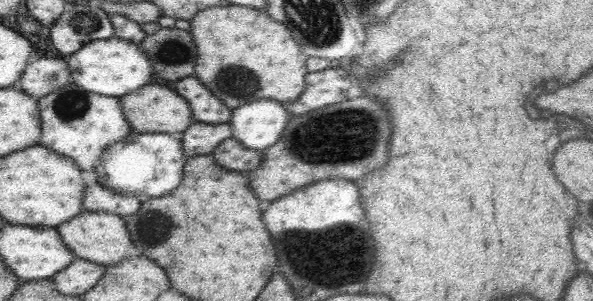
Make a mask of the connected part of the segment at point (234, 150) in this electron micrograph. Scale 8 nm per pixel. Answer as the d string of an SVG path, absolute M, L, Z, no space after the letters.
M232 137L221 141L212 156L216 165L230 172L252 172L261 162L260 151L248 149Z

